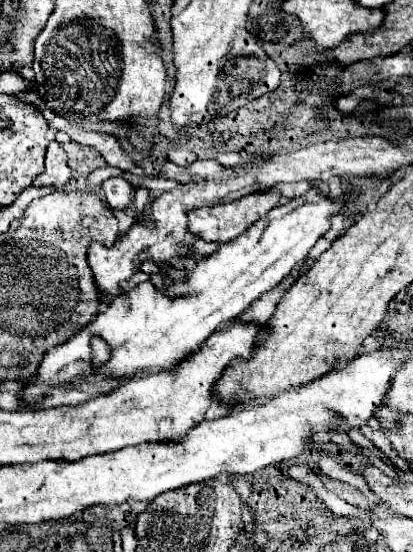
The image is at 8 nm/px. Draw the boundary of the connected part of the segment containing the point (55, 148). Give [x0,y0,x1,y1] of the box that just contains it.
[32,141,70,187]

